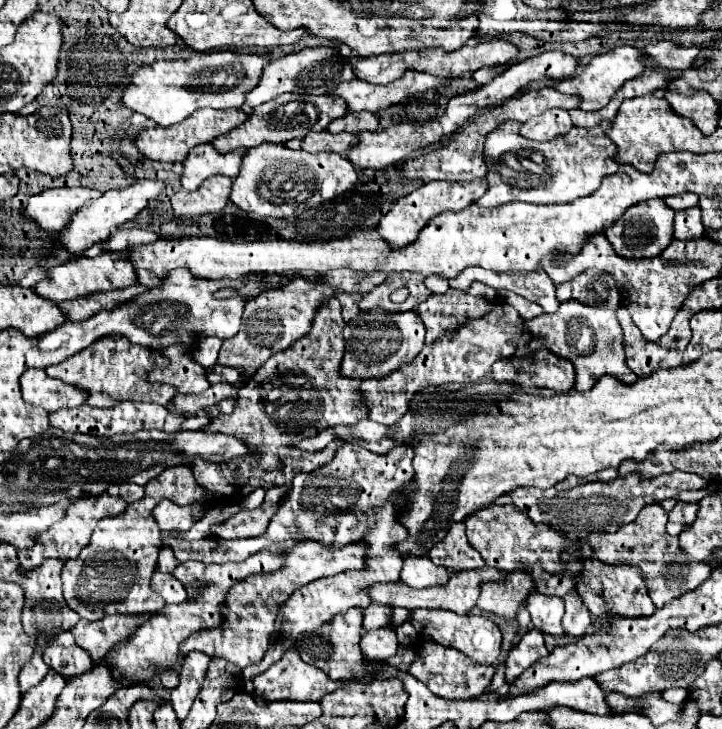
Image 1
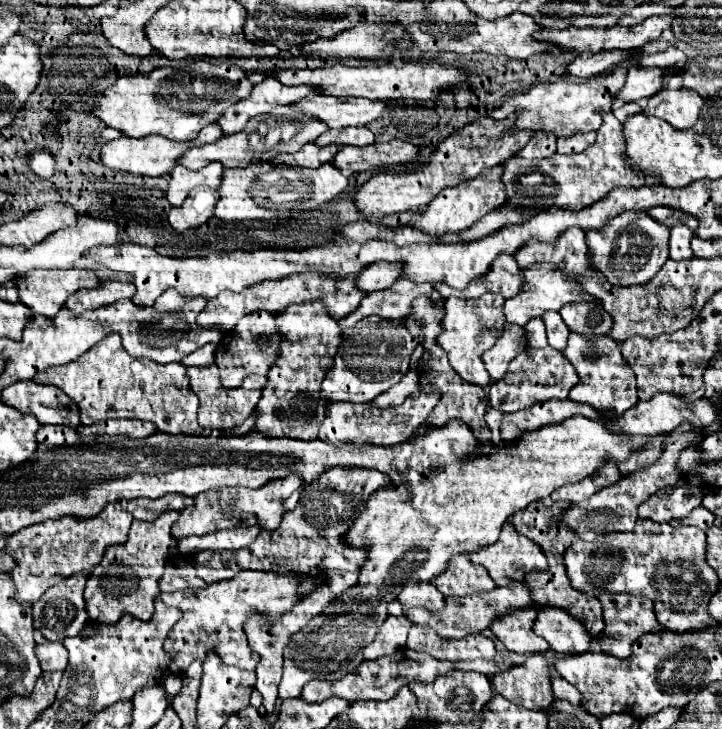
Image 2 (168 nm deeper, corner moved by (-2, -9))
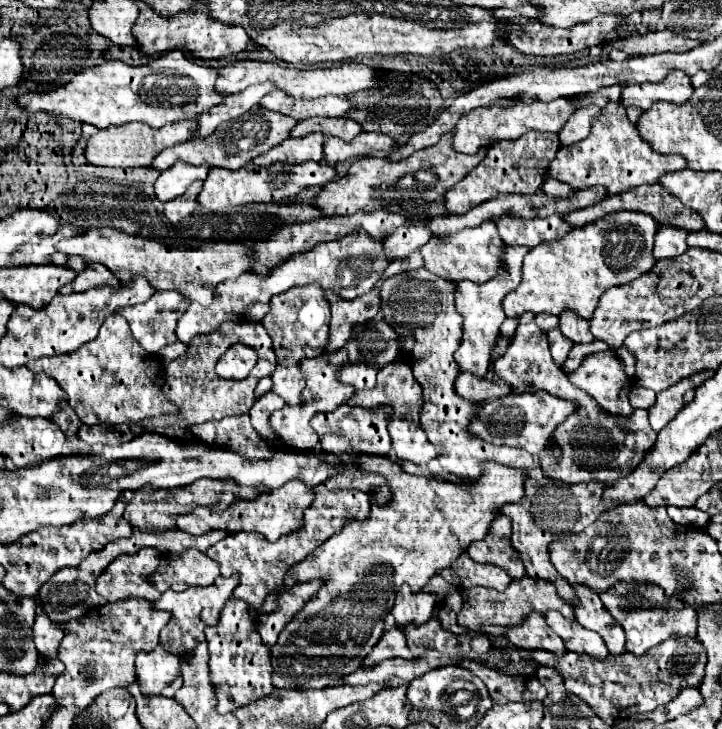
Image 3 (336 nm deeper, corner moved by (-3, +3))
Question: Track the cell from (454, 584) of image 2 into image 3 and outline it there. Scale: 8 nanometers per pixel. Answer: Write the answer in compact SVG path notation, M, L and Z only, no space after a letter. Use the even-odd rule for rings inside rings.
M466 552L460 555L452 566L440 572L444 580L456 584L458 588L472 588L472 586L486 586L494 590L504 590L510 584L508 574L494 564L478 564Z

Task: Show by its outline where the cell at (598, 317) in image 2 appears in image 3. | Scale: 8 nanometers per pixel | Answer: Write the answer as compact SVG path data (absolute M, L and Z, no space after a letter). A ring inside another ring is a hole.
M562 312L560 314L560 330L572 342L586 344L586 342L592 342L594 340L588 324L590 324L590 320L584 320L582 316L576 316L572 312Z

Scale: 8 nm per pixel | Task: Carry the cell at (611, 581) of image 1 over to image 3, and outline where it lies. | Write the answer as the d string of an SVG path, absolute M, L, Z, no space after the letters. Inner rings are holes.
M618 582L608 592L600 596L604 608L614 616L614 620L626 632L626 650L640 656L648 652L648 648L660 644L668 636L696 636L696 608L686 606L678 596L666 598L664 590L652 584L626 584Z

